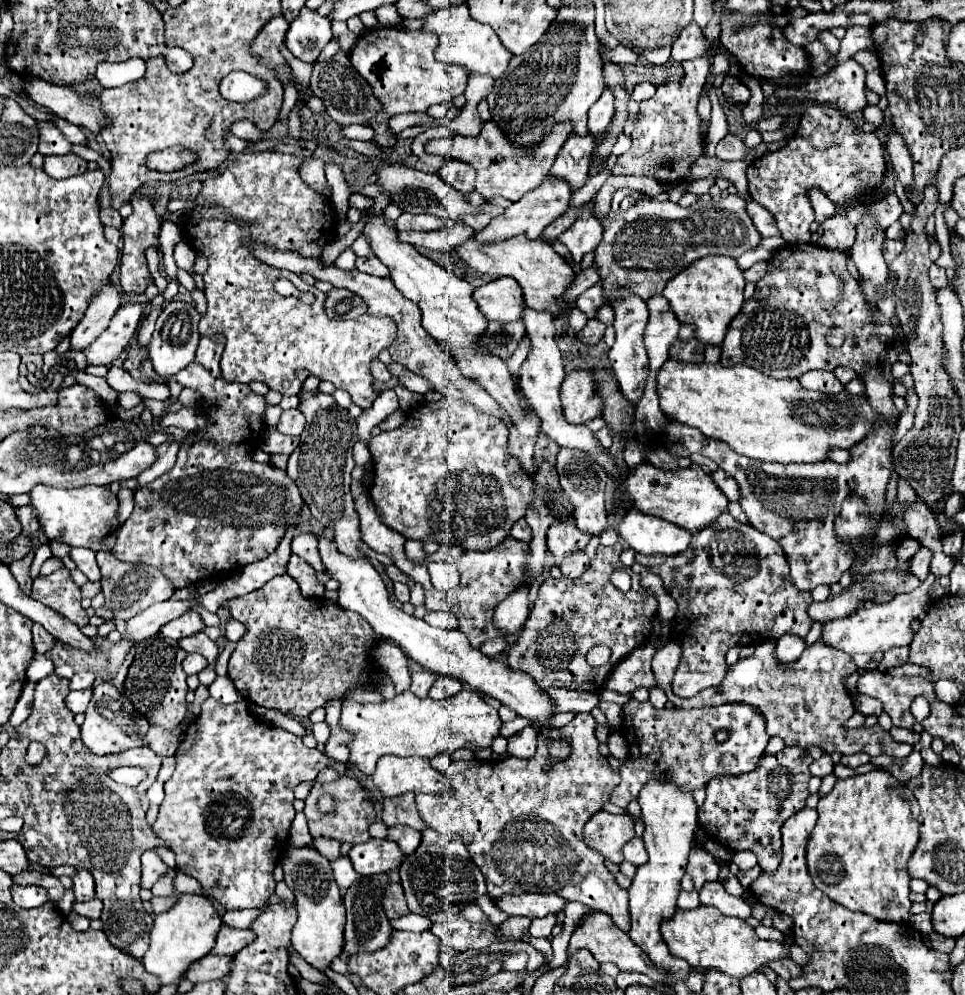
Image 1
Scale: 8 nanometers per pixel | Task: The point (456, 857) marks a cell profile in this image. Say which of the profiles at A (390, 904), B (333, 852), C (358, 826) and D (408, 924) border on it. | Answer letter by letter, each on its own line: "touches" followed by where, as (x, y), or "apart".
A: touches (405, 896)
B: apart
C: apart
D: touches (422, 916)

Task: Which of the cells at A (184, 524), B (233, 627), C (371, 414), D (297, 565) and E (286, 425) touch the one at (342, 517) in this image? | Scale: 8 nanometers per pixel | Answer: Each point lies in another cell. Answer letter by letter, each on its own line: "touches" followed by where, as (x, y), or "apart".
A: touches (296, 485)
B: apart
C: touches (356, 429)
D: apart
E: touches (305, 421)

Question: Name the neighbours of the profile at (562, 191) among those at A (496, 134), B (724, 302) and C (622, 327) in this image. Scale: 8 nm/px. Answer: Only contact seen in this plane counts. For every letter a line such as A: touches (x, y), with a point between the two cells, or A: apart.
A: touches (530, 190)
B: apart
C: apart

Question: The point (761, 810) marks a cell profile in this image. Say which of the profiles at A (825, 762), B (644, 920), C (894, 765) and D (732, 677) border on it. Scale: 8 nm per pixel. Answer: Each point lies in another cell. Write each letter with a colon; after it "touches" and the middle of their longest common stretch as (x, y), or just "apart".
A: touches (809, 768)
B: touches (697, 818)
C: apart
D: touches (797, 747)

